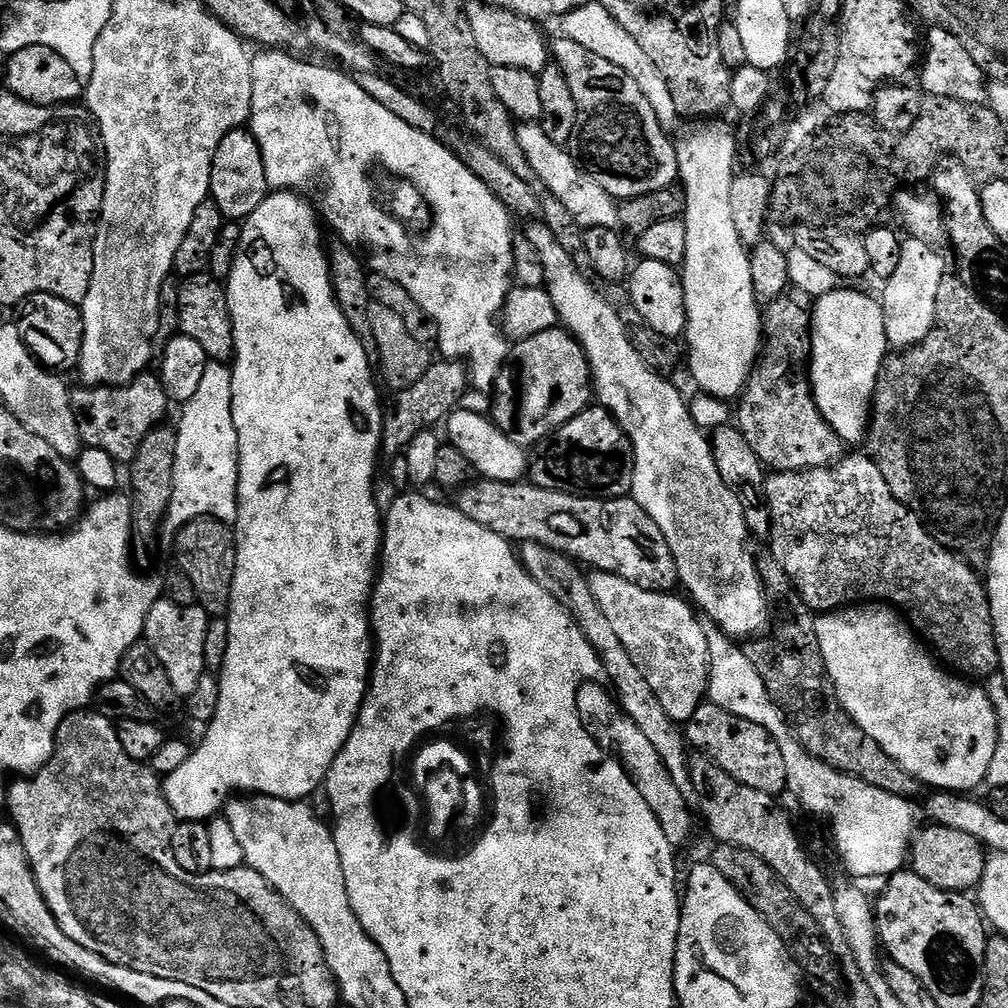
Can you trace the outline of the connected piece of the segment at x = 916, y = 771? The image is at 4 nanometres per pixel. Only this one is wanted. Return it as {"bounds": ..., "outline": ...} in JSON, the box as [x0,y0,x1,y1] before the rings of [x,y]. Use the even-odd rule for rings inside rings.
{"bounds":[815,602,999,794],"outline":[[[860,602],[817,615],[815,619],[816,643],[820,645],[840,706],[869,740],[878,742],[878,746],[882,746],[882,750],[886,750],[906,774],[919,780],[921,785],[928,787],[929,784],[929,789],[968,794],[971,788],[987,781],[999,726],[995,708],[979,683],[969,682],[951,671],[943,672],[932,661],[933,653],[921,643],[905,617],[895,607],[883,602]]]}

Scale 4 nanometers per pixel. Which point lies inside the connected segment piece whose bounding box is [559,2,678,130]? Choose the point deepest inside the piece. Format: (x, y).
(593, 26)

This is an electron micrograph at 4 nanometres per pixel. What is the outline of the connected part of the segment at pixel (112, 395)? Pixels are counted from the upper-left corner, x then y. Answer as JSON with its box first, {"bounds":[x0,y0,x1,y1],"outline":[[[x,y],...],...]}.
{"bounds":[75,374,170,462],"outline":[[[141,374],[130,384],[92,386],[75,401],[80,421],[81,441],[89,448],[104,450],[117,462],[130,462],[142,446],[146,434],[161,423],[168,412],[170,401],[159,375]]]}

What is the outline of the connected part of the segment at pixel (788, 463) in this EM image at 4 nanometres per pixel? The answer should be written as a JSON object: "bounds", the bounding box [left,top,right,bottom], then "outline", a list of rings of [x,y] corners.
{"bounds":[738,298,846,472],"outline":[[[779,298],[763,309],[764,338],[760,357],[752,376],[744,388],[738,408],[738,427],[750,442],[750,450],[758,454],[760,463],[772,472],[806,472],[810,468],[827,468],[835,465],[845,455],[846,445],[831,426],[822,418],[812,393],[810,361],[812,359],[812,318],[809,309],[796,300]]]}

